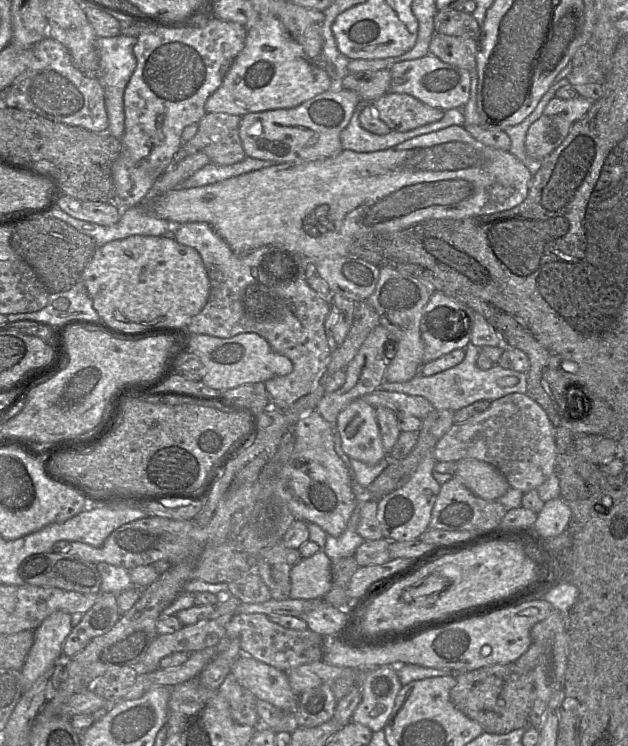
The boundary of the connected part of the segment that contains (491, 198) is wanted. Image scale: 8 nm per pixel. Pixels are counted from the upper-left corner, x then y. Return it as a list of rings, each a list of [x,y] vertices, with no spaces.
[[[451,125],[440,130],[415,136],[396,146],[383,150],[363,153],[344,149],[338,155],[322,160],[274,164],[270,167],[214,184],[190,189],[173,189],[149,201],[147,206],[151,209],[153,215],[169,221],[173,225],[190,222],[209,224],[237,256],[244,256],[257,248],[270,245],[286,248],[301,254],[309,261],[316,261],[325,257],[351,256],[350,244],[356,238],[365,234],[396,232],[431,219],[461,219],[509,210],[525,199],[531,177],[529,170],[508,150],[493,148],[479,142],[463,125]]]

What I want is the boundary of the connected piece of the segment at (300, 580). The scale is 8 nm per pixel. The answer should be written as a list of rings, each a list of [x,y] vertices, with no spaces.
[[[322,551],[294,565],[290,571],[290,599],[321,599],[331,589],[332,561]]]

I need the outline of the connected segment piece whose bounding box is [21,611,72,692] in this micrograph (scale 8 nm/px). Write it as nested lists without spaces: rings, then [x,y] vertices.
[[[57,611],[33,631],[34,643],[21,668],[23,692],[58,662],[63,655],[63,643],[71,630],[71,615]]]

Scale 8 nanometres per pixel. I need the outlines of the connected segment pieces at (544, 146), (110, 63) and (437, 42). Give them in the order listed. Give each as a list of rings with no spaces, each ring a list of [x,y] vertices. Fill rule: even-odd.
[[[579,95],[572,99],[553,97],[527,130],[524,140],[527,155],[540,161],[548,156],[563,142],[572,125],[586,115],[592,104]]]
[[[118,35],[114,37],[97,37],[96,48],[99,55],[99,67],[97,79],[104,89],[104,99],[106,112],[109,119],[107,134],[121,139],[125,131],[125,114],[124,114],[124,91],[136,68],[137,60],[133,53],[133,48],[137,38]]]
[[[434,32],[429,53],[442,62],[461,67],[469,72],[476,67],[477,42],[475,38],[461,38]]]

